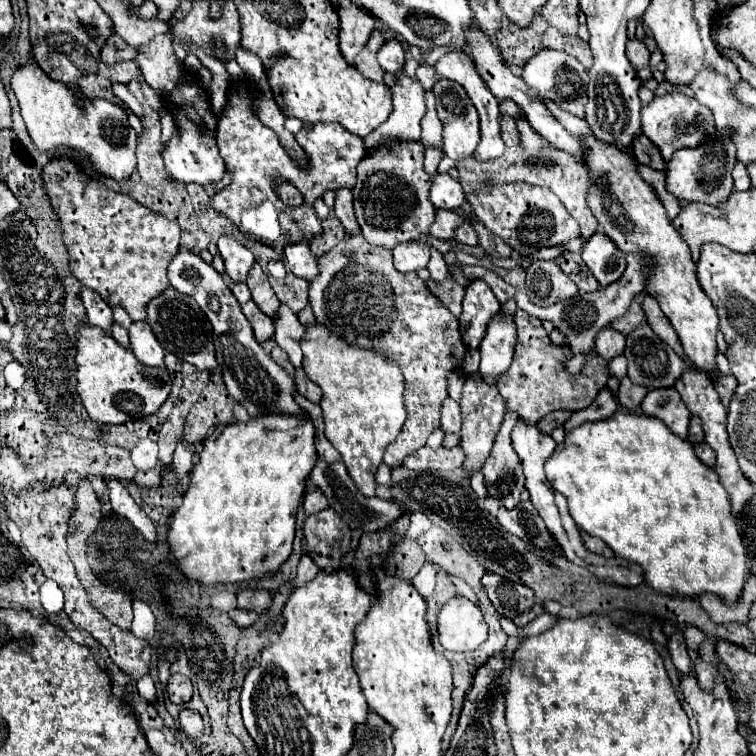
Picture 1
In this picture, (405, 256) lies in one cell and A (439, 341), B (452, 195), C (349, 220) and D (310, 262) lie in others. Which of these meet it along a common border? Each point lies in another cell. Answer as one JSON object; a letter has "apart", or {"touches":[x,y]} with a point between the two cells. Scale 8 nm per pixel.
{"A":{"touches":[396,268]},"B":"apart","C":"apart","D":"apart"}

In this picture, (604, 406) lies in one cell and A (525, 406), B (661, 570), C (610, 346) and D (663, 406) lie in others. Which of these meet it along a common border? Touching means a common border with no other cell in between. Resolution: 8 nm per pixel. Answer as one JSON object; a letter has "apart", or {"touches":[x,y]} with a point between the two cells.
{"A":{"touches":[592,401]},"B":{"touches":[593,421]},"C":"apart","D":"apart"}

